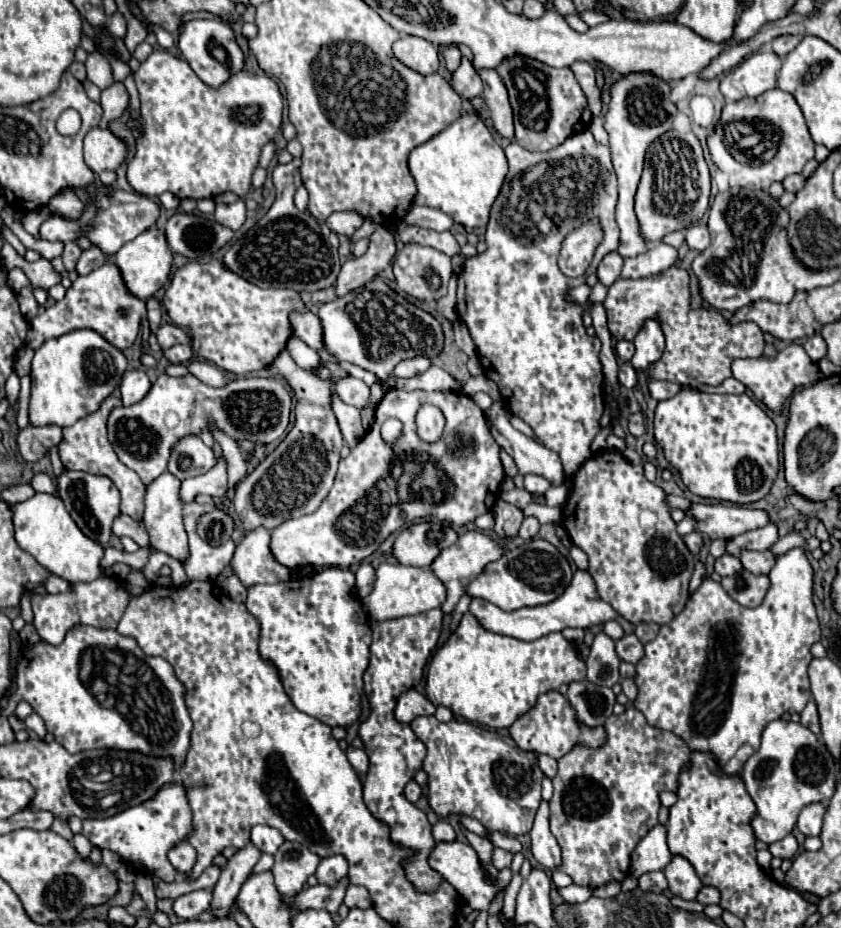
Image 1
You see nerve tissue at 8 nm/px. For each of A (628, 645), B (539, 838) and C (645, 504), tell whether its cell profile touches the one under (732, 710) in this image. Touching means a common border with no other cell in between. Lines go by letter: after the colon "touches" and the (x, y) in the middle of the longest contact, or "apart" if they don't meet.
A: touches (642, 655)
B: apart
C: touches (677, 615)

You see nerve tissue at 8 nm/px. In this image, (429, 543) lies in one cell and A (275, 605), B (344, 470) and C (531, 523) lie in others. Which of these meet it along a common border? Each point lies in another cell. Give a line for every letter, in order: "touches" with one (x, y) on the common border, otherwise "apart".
A: apart
B: touches (407, 525)
C: apart

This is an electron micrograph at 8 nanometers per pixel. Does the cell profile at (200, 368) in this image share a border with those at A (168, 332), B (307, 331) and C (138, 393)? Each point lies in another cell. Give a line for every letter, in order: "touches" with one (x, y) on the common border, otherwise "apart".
A: apart
B: apart
C: apart

